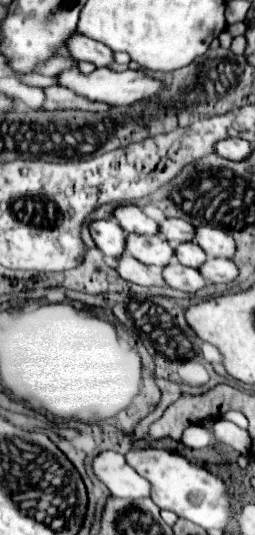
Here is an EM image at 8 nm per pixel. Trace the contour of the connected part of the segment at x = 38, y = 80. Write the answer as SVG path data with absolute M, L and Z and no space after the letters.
M16 76L16 78L20 78L20 82L24 82L24 84L30 84L30 86L42 86L42 88L58 84L56 78L48 78L48 76L28 76L28 80L24 80L24 76Z

